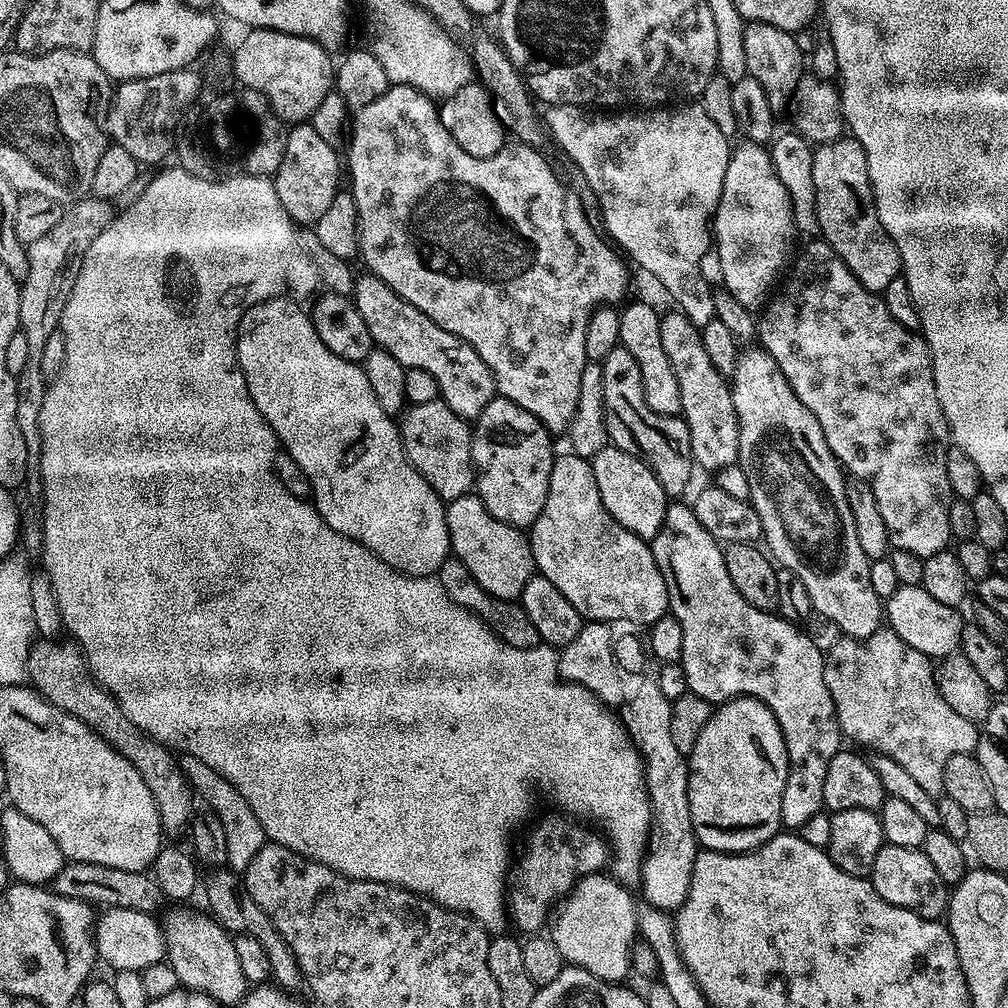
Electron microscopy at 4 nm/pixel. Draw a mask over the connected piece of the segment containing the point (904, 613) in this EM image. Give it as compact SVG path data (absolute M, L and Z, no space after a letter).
M902 584L900 589L896 593L891 596L886 602L886 624L887 627L891 628L894 634L898 634L898 638L902 638L902 642L906 642L906 646L914 646L914 650L918 650L922 655L927 656L929 658L943 658L945 656L953 655L960 647L960 635L962 634L962 630L964 629L966 620L965 617L960 617L962 614L960 608L951 608L950 606L946 606L946 602L937 602L933 598L932 595L926 594L926 590L923 586L906 586Z

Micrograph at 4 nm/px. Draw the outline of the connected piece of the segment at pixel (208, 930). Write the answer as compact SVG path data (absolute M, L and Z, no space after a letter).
M172 906L162 916L166 963L174 966L181 985L194 992L205 992L217 1005L239 1005L249 991L248 979L242 974L238 954L234 954L234 939L223 926L203 911L195 912L192 906Z

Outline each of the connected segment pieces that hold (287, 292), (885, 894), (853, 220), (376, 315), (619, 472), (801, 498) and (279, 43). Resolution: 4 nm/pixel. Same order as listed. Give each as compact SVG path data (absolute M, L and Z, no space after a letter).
M172 166L160 174L158 172L146 188L146 192L138 198L138 202L123 209L112 223L106 226L106 230L102 230L102 234L98 234L94 242L90 242L90 250L86 250L86 254L80 261L74 290L66 302L60 319L58 330L63 334L66 342L66 358L56 379L47 385L48 393L42 402L40 414L38 471L40 471L40 484L44 487L44 564L42 568L48 573L50 582L54 586L54 594L58 594L58 606L62 610L65 629L69 633L72 631L71 639L84 653L92 677L100 687L112 693L115 700L120 703L122 711L130 718L130 722L134 722L134 726L142 729L147 736L151 736L159 744L177 753L189 752L194 759L200 760L196 762L203 767L213 768L215 772L226 777L234 786L234 790L238 790L238 794L242 794L242 798L250 802L250 810L254 810L258 822L262 822L262 830L271 843L286 846L286 850L294 850L294 854L302 854L307 860L313 860L322 866L330 866L330 870L342 874L348 880L373 880L383 884L393 884L395 888L405 888L423 899L441 904L449 912L460 912L463 916L471 916L489 934L503 933L507 929L504 927L509 927L510 924L510 913L506 907L506 885L510 880L510 865L514 860L512 835L523 826L524 819L532 812L532 788L552 796L553 802L564 811L561 813L581 812L586 819L593 820L601 828L599 831L606 837L606 844L610 849L611 875L619 884L639 885L640 868L644 865L644 853L648 850L648 837L654 828L652 801L648 798L648 782L644 779L644 758L636 749L632 739L628 737L624 722L619 715L609 705L601 702L589 688L583 688L582 685L571 682L556 684L556 680L558 681L557 649L551 646L534 648L510 646L492 631L492 627L484 619L466 610L466 606L458 606L458 602L454 602L454 598L446 594L446 586L442 586L442 582L436 576L408 576L404 572L394 570L386 562L379 560L366 545L354 542L334 531L320 517L320 511L315 506L307 499L300 499L290 494L276 475L278 441L266 418L262 418L258 406L254 406L254 398L250 398L246 378L236 363L236 328L240 325L240 319L246 310L267 300L291 298L297 302L304 302L308 295L311 297L317 291L315 288L318 288L318 279L315 266L305 248L305 241L296 233L297 225L286 214L282 202L278 202L275 183L266 176L239 175L232 176L229 180L219 178L216 181L203 181L194 178L179 166Z
M885 843L878 850L878 858L874 858L870 879L874 890L887 904L905 908L927 920L940 920L948 911L949 885L938 878L934 865L921 849Z
M845 134L839 140L831 140L828 144L819 145L814 151L814 202L818 214L819 235L823 243L829 244L836 252L836 257L858 278L858 282L868 292L883 294L886 286L901 275L898 246L886 234L882 222L878 218L878 210L872 193L870 174L866 166L866 150L851 135Z
M371 274L357 275L355 289L350 299L356 305L358 314L362 314L362 322L370 330L373 345L398 358L405 368L426 370L426 374L438 382L440 399L454 414L464 420L475 421L476 417L486 410L486 406L497 395L496 383L482 358L462 338L450 334L450 330L442 330L438 322L426 318L422 310L418 310L410 302L406 302L382 278Z
M615 446L598 450L591 462L594 482L598 482L598 494L602 494L602 506L606 506L606 510L610 510L612 517L630 530L630 534L651 542L666 518L670 497L662 490L650 466L634 458L634 454L626 454L626 450Z
M755 347L748 348L745 352L743 349L737 355L736 366L730 375L730 387L732 389L734 414L738 418L738 463L741 470L745 472L749 483L748 500L762 522L763 543L768 543L769 549L767 548L767 551L770 553L771 559L780 568L790 570L794 574L798 574L798 578L802 578L802 586L806 586L806 594L810 594L812 611L817 617L819 615L825 616L830 623L837 624L844 631L843 635L845 637L854 640L865 640L870 634L880 631L882 627L882 601L878 594L874 594L874 585L870 582L872 561L869 560L866 554L862 554L862 546L858 543L858 530L854 530L854 514L850 514L850 502L846 498L848 480L846 479L845 469L830 450L830 446L826 442L826 434L822 434L822 426L818 426L818 418L814 418L814 414L810 414L810 410L806 410L806 406L802 406L798 394L794 394L790 382L786 382L778 362L774 362L772 355L765 352L763 347Z
M254 28L245 31L244 41L234 48L232 61L236 67L237 81L244 88L258 90L268 99L272 113L284 121L285 125L295 126L311 121L314 110L318 110L322 98L334 88L334 60L331 60L329 49L307 40L305 36L286 34L269 28Z

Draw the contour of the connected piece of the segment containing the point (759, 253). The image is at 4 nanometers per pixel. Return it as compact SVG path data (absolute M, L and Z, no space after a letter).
M760 142L743 143L737 148L735 145L728 158L726 178L722 182L722 194L714 217L714 256L716 252L720 259L720 276L724 279L721 280L722 287L734 294L734 298L738 298L744 308L756 310L769 299L768 291L771 290L772 283L781 279L780 271L783 270L784 263L786 268L793 259L792 243L798 237L798 229L792 217L790 194L786 194L786 186L782 186L774 170L771 151Z

